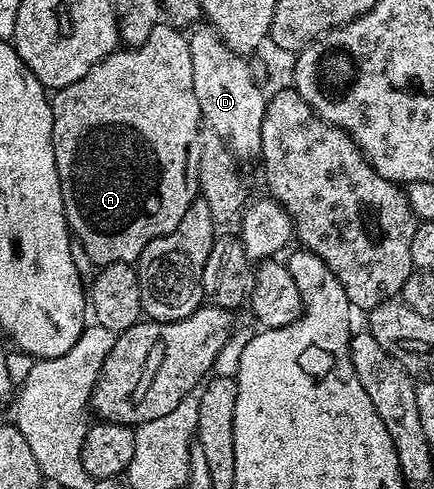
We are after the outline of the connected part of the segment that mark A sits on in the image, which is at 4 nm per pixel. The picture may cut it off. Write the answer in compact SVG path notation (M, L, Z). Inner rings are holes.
M168 22L159 23L155 26L155 30L151 30L151 34L147 37L147 42L143 42L143 46L115 50L110 56L105 56L98 64L91 66L91 70L87 70L87 74L83 74L83 78L79 78L79 82L71 82L71 86L63 86L62 88L56 89L52 93L51 103L53 105L53 149L55 150L55 166L59 170L59 190L63 198L63 210L65 211L65 220L69 224L70 233L83 244L83 248L87 250L88 257L97 266L107 264L133 264L140 260L143 254L143 246L147 246L147 242L151 242L163 234L171 234L171 230L175 230L175 226L179 226L179 221L183 218L183 214L187 214L187 206L191 206L191 202L198 199L199 196L197 179L199 178L199 146L201 145L203 121L201 111L199 110L199 98L195 98L195 82L191 78L191 50L189 49L188 35L182 29L174 28Z

